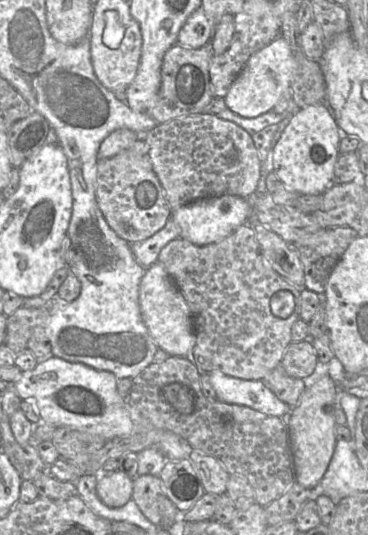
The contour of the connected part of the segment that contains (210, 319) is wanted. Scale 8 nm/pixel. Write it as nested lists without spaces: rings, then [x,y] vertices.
[[[248,223],[243,224],[224,239],[203,246],[195,245],[182,237],[175,238],[161,249],[158,255],[158,263],[160,263],[169,274],[190,308],[195,332],[195,345],[192,353],[187,358],[189,358],[190,361],[197,367],[201,374],[207,374],[210,371],[218,370],[228,376],[239,379],[262,380],[279,366],[284,352],[291,342],[292,326],[299,318],[301,290],[287,282],[269,266],[256,241],[252,225]]]

